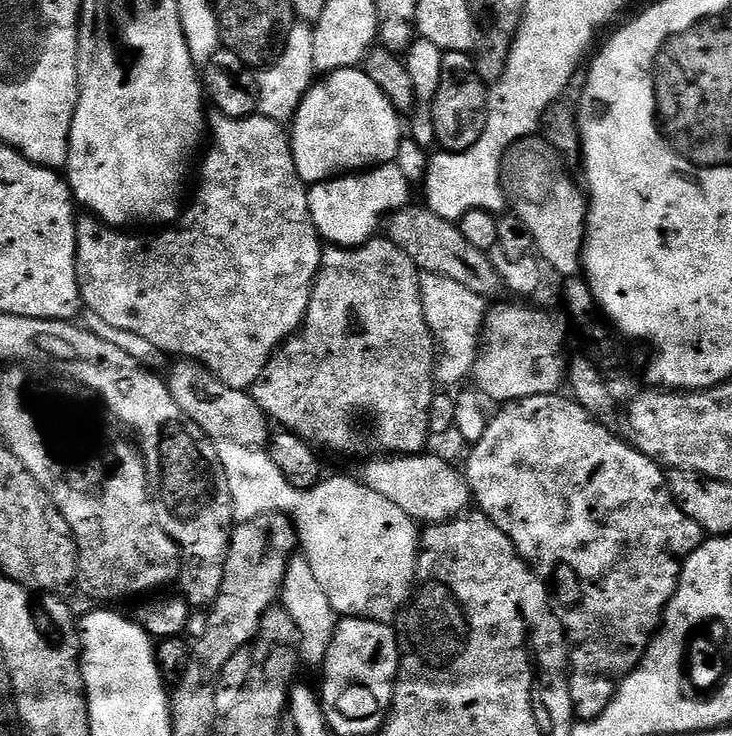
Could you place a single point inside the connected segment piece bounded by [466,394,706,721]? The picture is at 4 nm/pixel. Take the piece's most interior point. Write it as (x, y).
(569, 494)

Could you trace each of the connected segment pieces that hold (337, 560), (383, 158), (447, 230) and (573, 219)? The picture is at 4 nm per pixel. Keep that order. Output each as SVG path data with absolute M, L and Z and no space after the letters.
M230 439L217 441L216 449L227 481L230 482L233 519L237 523L244 523L266 513L283 512L284 515L291 515L307 564L318 581L322 582L334 610L341 617L392 624L395 616L399 617L405 611L418 580L422 532L417 521L412 520L402 506L390 502L390 498L382 498L382 494L370 490L359 479L351 480L348 476L329 475L313 488L295 488L265 449L241 446Z
M363 67L354 68L337 68L327 73L328 77L317 79L313 83L312 89L304 96L304 101L300 103L300 109L296 111L296 119L290 124L290 139L292 142L292 157L296 163L296 172L303 178L304 183L311 186L313 184L321 184L323 180L331 180L345 174L355 174L361 170L371 170L381 164L390 164L397 159L396 155L400 152L400 139L406 136L406 132L400 129L401 113L397 112L392 104L392 99L388 97L384 91L378 86L378 82L374 82L374 78L370 78Z
M409 206L400 209L399 212L393 212L390 221L386 226L387 235L402 250L411 252L413 260L425 273L439 274L448 276L454 282L458 282L468 288L470 292L479 292L481 294L489 294L488 292L496 292L500 288L500 272L496 269L496 264L491 260L489 253L474 246L470 239L466 238L460 226L453 221L447 220L439 216L437 212L433 212L427 206L415 208Z
M537 134L522 138L512 145L506 157L506 168L510 176L512 172L512 184L524 207L522 212L526 226L534 230L535 251L539 259L551 271L553 268L561 272L561 277L572 278L582 268L584 241L588 235L589 201L572 182L564 160L565 157L553 146L551 139Z

